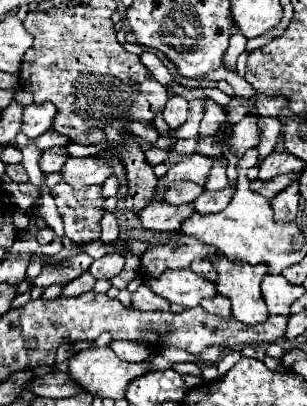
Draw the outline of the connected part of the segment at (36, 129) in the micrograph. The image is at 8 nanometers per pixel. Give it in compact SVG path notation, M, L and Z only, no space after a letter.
M29 104L23 108L23 126L21 132L29 138L37 138L39 134L47 132L53 124L57 108L53 104Z

